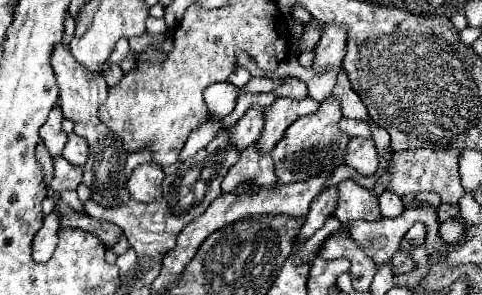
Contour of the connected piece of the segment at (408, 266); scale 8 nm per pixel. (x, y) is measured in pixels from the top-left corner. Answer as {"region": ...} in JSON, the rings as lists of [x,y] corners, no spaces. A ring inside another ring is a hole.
{"region":[[[399,251],[399,253],[393,255],[393,259],[389,261],[389,267],[393,267],[393,273],[407,273],[407,271],[413,271],[415,261],[413,261],[411,253]]]}

